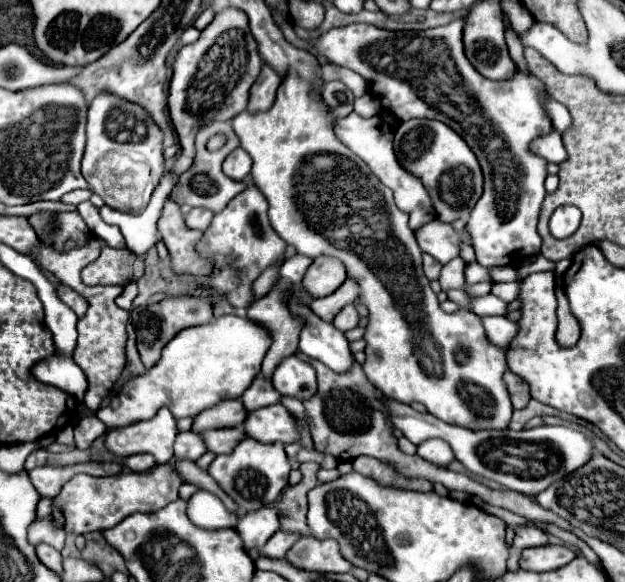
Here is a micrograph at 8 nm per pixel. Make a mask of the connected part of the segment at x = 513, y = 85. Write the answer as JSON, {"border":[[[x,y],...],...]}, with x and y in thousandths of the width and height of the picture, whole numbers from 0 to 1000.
{"border":[[[733,31],[717,43],[682,50],[682,53],[618,53],[598,43],[554,43],[541,50],[528,50],[506,70],[509,91],[522,95],[534,112],[554,115],[579,129],[592,146],[602,149],[602,160],[611,174],[611,184],[624,187],[640,208],[653,204],[701,204],[723,218],[758,259],[765,280],[774,297],[774,332],[765,342],[762,356],[755,359],[752,380],[746,387],[755,421],[762,431],[762,445],[771,459],[790,455],[829,455],[832,442],[861,438],[867,407],[858,397],[864,356],[874,335],[870,308],[877,304],[874,284],[877,277],[858,266],[848,256],[848,246],[858,235],[883,229],[883,208],[870,187],[870,170],[877,156],[870,143],[848,125],[838,125],[826,115],[822,129],[806,139],[784,139],[752,112],[742,95],[739,74],[739,46],[744,31]]]}

